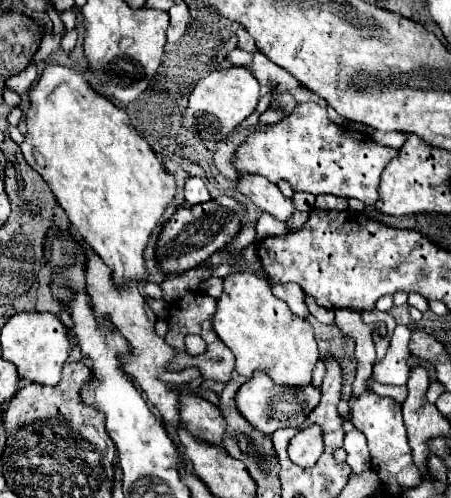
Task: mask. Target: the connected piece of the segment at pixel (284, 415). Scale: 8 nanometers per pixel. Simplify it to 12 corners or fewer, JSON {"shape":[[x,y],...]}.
{"shape":[[255,372],[239,412],[265,434],[299,426],[321,390],[279,386]]}

